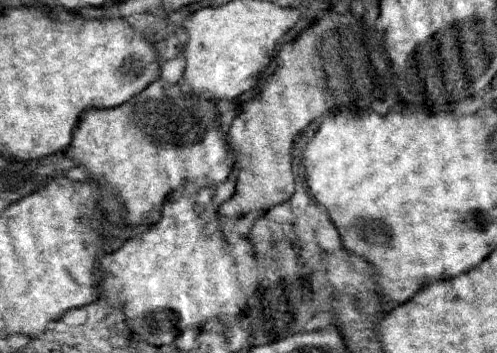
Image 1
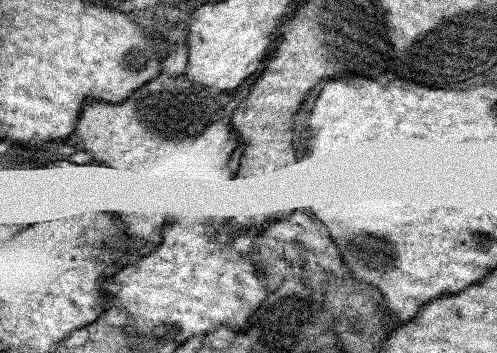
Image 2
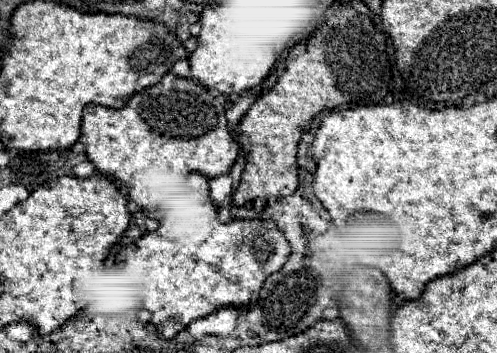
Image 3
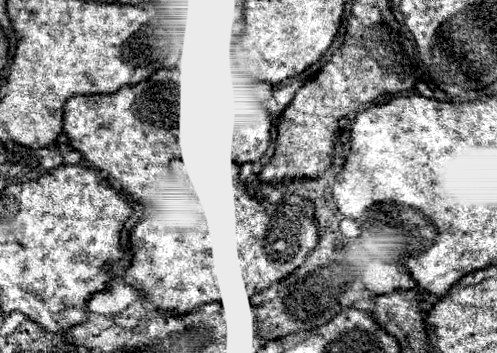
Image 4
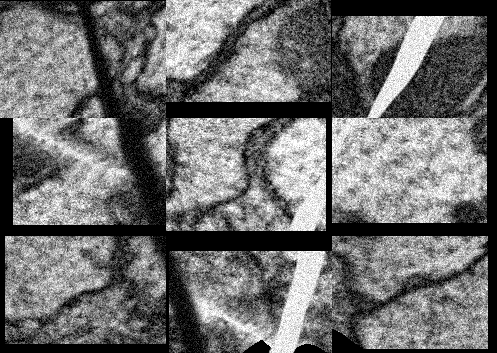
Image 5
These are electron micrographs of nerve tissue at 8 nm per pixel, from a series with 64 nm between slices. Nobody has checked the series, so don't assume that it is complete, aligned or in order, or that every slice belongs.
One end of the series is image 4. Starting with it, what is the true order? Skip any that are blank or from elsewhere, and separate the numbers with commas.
4, 3, 2, 1, 5

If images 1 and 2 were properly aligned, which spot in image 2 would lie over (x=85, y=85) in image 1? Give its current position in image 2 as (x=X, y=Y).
(x=85, y=73)

